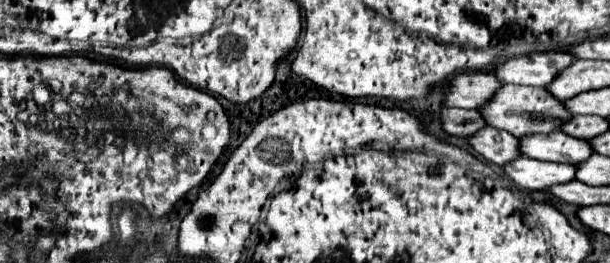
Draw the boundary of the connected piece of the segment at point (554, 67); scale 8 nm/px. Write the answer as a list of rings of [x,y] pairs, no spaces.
[[[569,51],[529,53],[499,65],[495,75],[503,83],[545,87],[549,81],[553,81],[553,77],[557,77],[557,73],[561,73],[561,69],[565,69],[565,65],[571,65],[573,61],[577,61],[577,57],[573,57]]]

